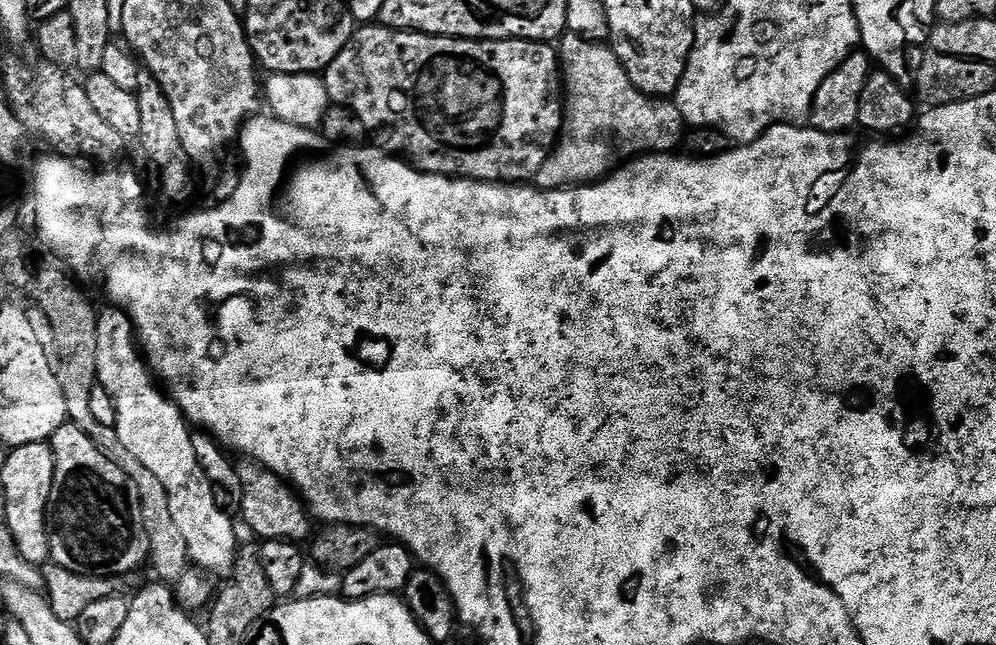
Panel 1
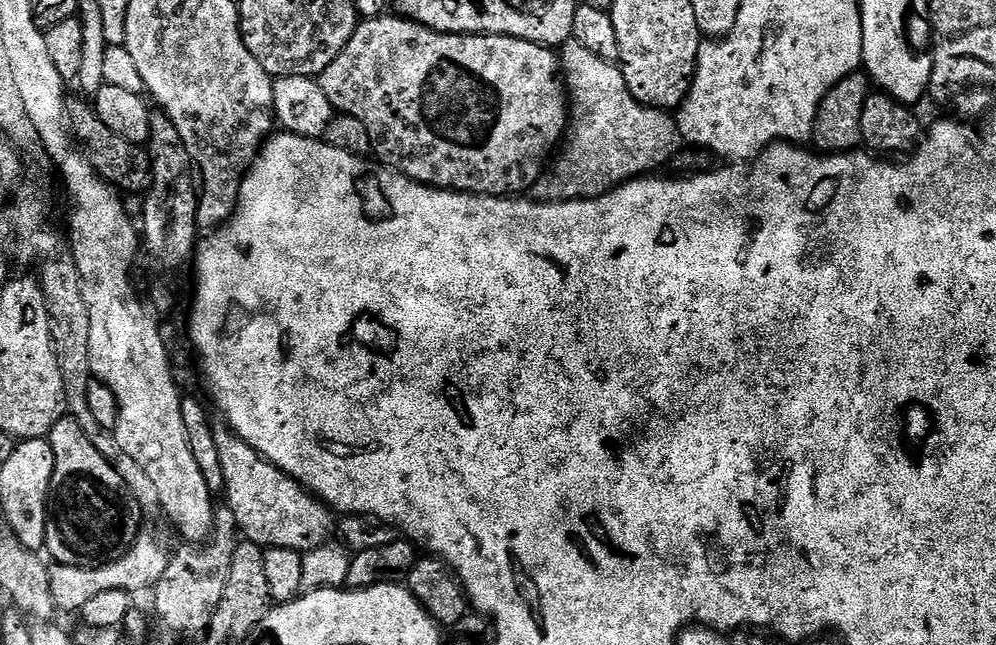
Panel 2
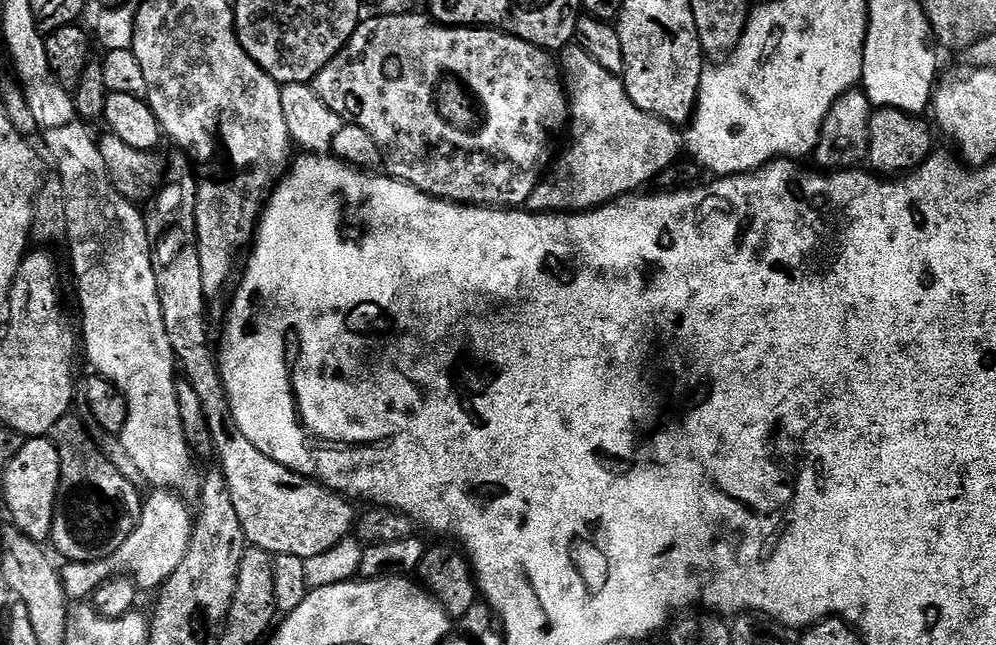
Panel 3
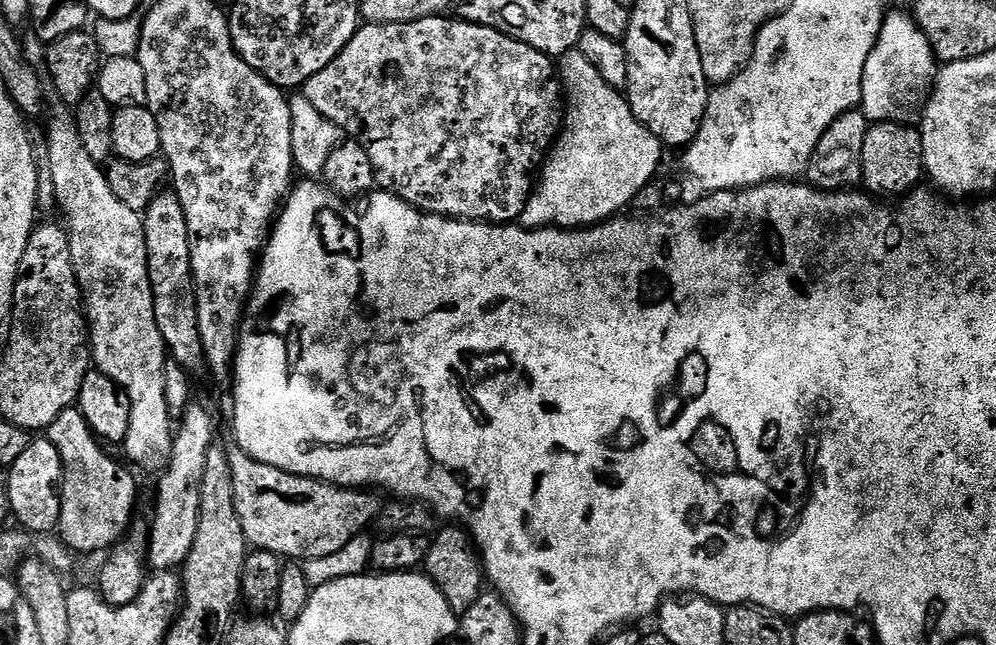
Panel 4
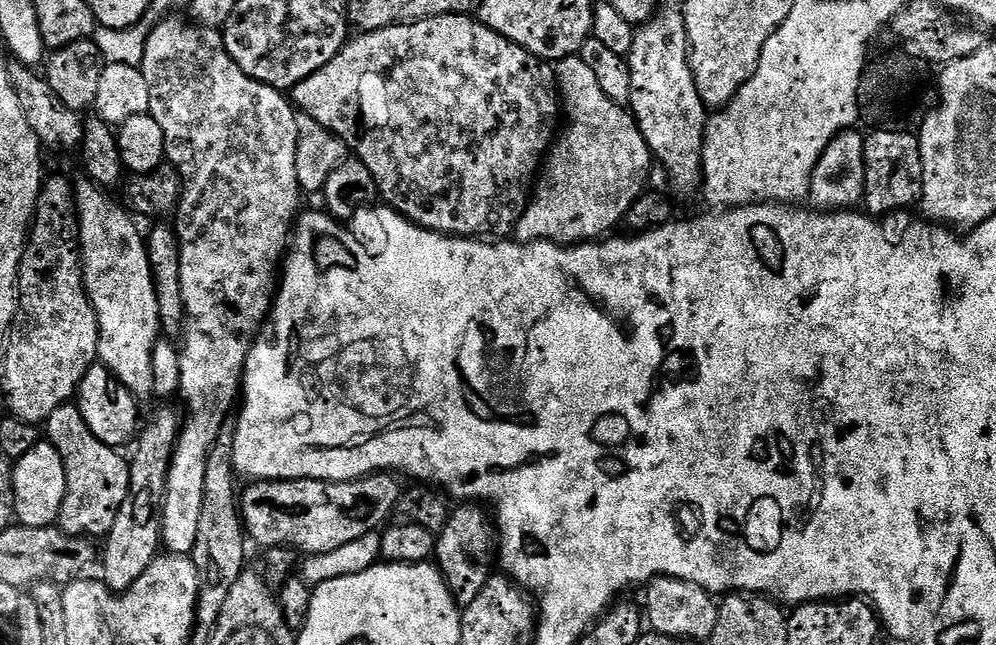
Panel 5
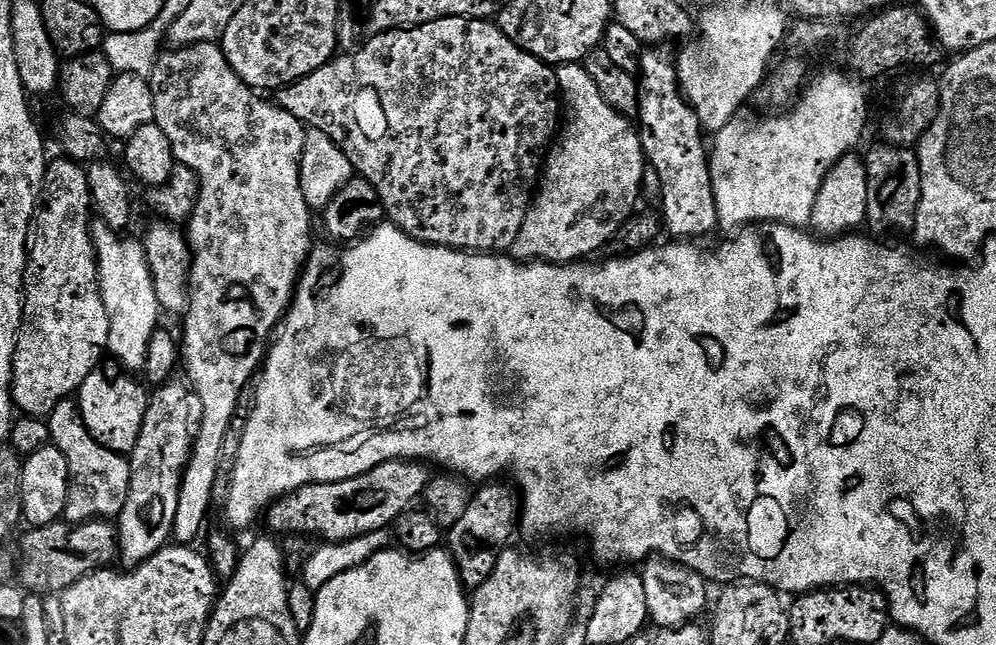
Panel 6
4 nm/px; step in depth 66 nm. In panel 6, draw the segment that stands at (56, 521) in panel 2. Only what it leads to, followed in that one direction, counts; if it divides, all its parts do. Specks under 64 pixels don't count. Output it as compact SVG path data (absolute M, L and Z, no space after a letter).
M69 398L58 402L56 409L46 419L52 435L51 447L62 450L68 467L68 497L63 519L69 524L84 524L87 520L112 520L119 517L122 506L126 506L126 494L130 490L128 460L121 453L106 450L106 446L102 446L92 437L90 430L86 430L79 403L75 399Z

